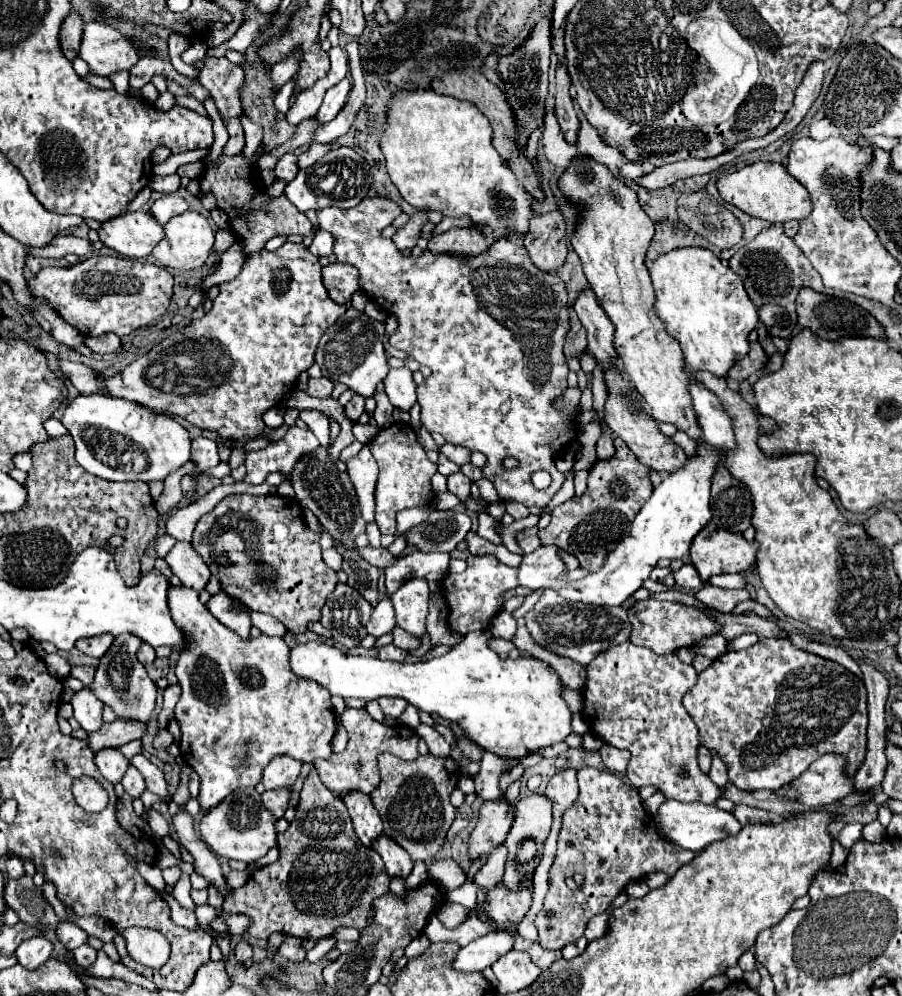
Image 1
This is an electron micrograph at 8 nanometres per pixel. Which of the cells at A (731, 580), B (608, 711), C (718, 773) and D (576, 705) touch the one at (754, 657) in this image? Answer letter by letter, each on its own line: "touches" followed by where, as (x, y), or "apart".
A: apart
B: touches (688, 713)
C: touches (724, 764)
D: apart

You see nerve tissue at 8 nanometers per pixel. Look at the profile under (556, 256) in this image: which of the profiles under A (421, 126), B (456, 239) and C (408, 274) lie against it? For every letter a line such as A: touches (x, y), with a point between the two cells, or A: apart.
A: touches (528, 224)
B: apart
C: touches (534, 263)

